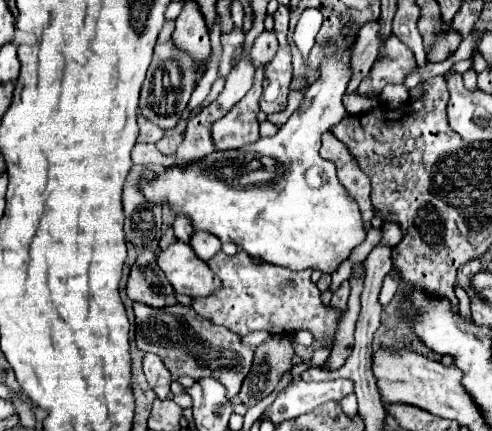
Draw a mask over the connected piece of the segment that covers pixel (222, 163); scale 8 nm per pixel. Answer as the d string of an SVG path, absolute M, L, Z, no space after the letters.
M350 48L344 54L336 52L326 56L322 60L322 76L306 90L300 108L272 138L260 138L256 144L248 144L240 150L216 150L210 156L186 164L182 168L174 164L162 174L154 174L154 178L140 178L140 192L152 204L168 206L174 214L188 216L194 230L212 232L222 242L232 242L244 248L250 256L260 256L266 262L288 266L296 272L306 268L334 272L338 264L348 258L352 248L358 246L366 236L358 204L348 196L346 188L340 184L334 164L320 156L320 136L346 116L342 96L350 80L348 68Z

